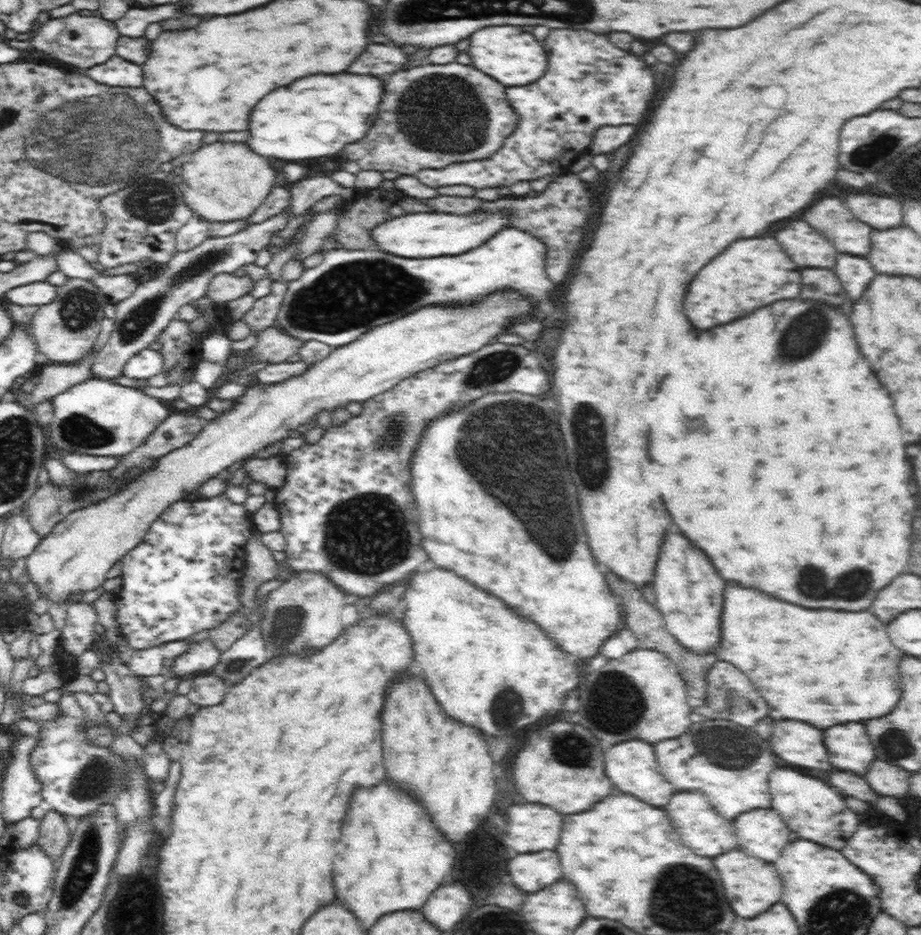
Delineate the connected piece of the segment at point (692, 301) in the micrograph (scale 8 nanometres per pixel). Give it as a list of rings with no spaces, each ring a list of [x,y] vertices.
[[[746,238],[746,242],[734,242],[730,250],[714,258],[714,262],[704,266],[698,278],[690,282],[684,314],[696,328],[708,330],[748,316],[752,310],[776,300],[797,298],[802,286],[801,270],[774,238]]]

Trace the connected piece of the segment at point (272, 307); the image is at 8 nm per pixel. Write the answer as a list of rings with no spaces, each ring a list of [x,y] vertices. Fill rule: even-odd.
[[[278,281],[270,286],[270,293],[258,298],[252,309],[245,312],[241,317],[250,329],[250,334],[260,334],[264,329],[272,327],[276,312],[280,309],[286,294],[286,282]]]

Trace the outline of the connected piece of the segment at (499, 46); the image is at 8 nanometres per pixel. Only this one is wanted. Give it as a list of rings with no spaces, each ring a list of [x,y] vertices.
[[[490,26],[478,30],[469,37],[470,47],[466,53],[470,56],[470,66],[500,82],[505,88],[533,85],[544,76],[549,61],[545,48],[530,34],[529,29],[514,26]]]

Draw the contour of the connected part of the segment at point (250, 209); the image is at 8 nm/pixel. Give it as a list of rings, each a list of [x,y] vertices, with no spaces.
[[[219,142],[202,145],[190,162],[180,167],[182,196],[193,216],[208,222],[230,222],[248,218],[265,201],[276,184],[276,170],[266,158],[244,144]]]

